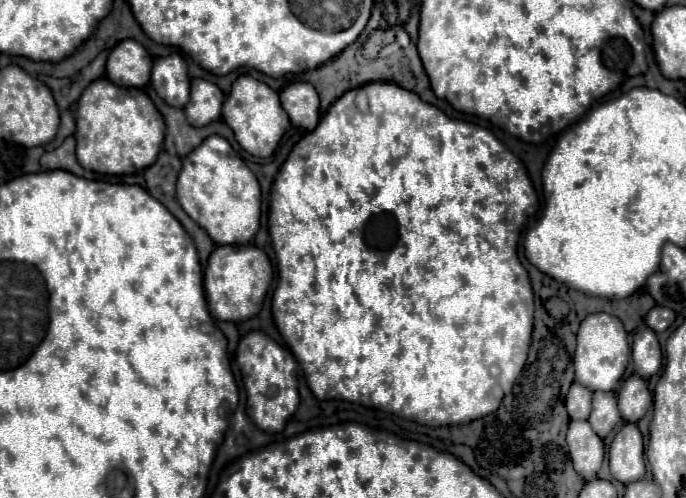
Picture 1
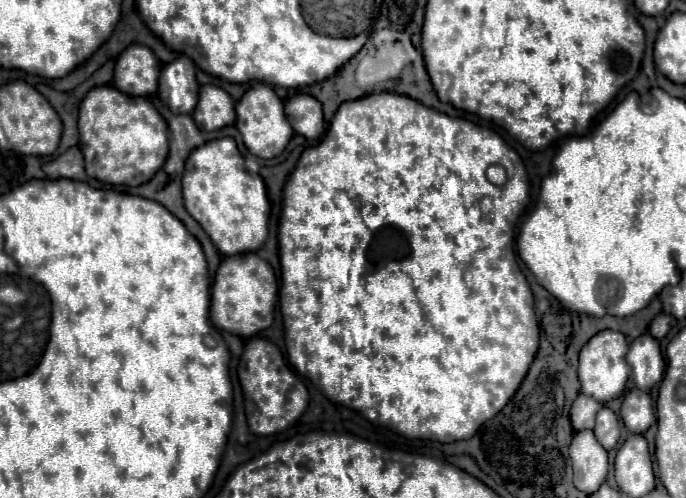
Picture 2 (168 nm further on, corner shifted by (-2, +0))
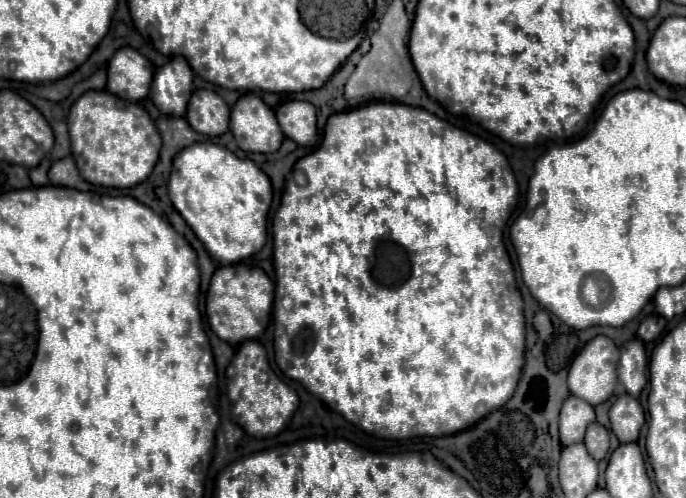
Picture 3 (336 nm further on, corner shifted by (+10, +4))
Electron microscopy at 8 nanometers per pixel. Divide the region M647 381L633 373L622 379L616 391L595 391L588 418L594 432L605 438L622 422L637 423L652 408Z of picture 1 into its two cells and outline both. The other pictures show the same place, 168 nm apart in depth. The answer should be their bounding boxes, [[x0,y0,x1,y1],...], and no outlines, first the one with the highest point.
[[616,373,653,423],[588,391,622,438]]

